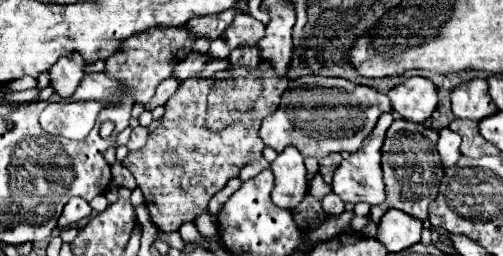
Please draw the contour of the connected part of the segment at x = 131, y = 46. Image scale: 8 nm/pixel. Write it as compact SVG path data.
M184 25L180 27L152 27L150 31L142 31L132 35L132 39L126 39L122 43L122 49L116 55L110 55L106 61L104 73L120 79L126 87L132 89L132 99L136 103L148 103L152 95L156 93L156 87L168 79L174 71L174 67L188 57L192 51L192 45L196 41L196 35Z

